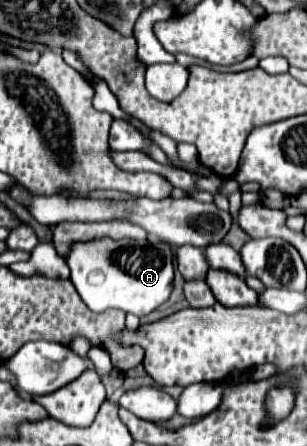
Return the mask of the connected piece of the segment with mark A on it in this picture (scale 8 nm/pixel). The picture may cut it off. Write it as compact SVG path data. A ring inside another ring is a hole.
M108 236L92 238L88 242L70 244L66 264L70 266L72 284L92 312L118 308L128 314L146 316L162 306L172 294L174 248L166 242L112 240Z

